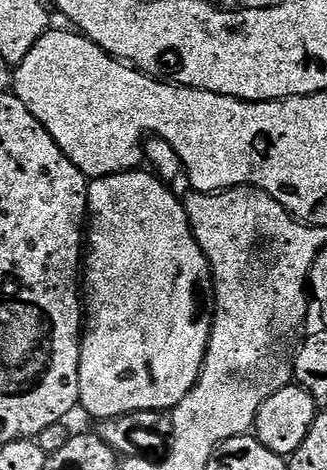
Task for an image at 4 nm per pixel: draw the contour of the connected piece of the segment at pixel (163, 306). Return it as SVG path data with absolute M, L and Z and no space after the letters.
M136 170L134 172L118 172L112 176L101 176L95 179L92 179L87 186L87 215L89 217L89 223L85 228L85 312L88 317L95 316L95 321L90 321L89 330L84 331L81 336L81 343L79 346L79 404L81 408L84 408L89 415L95 416L96 421L100 420L115 420L119 416L129 415L131 412L139 411L153 411L160 414L166 413L168 410L176 408L181 402L181 398L185 398L185 394L189 394L194 390L195 383L199 381L199 375L203 369L203 363L207 357L207 343L211 337L211 320L205 318L202 320L199 317L199 304L195 301L195 295L199 292L199 279L204 275L205 277L209 272L209 265L205 254L201 250L201 246L195 241L195 235L191 229L191 223L187 217L187 210L182 199L178 200L173 193L170 192L168 185L164 181L160 180L158 176L155 175L154 171L146 170Z

